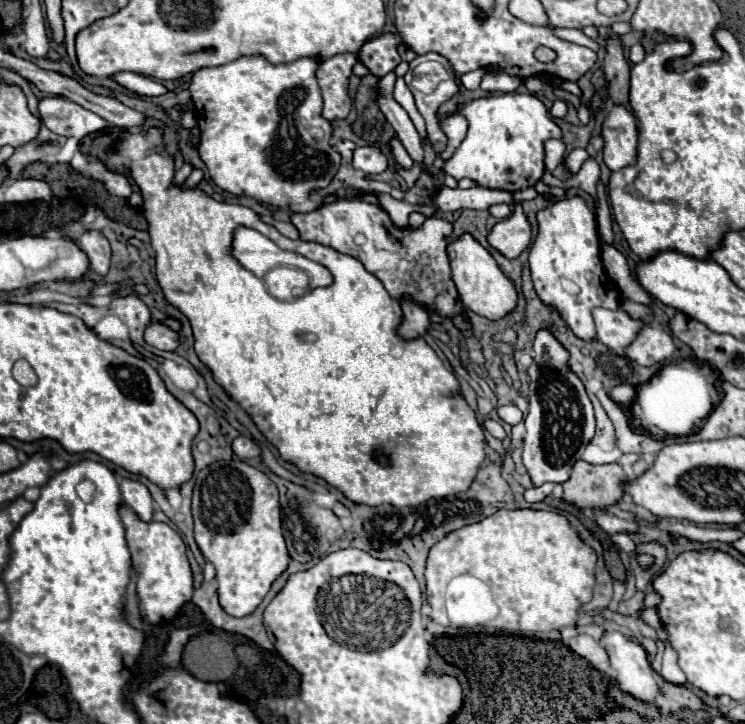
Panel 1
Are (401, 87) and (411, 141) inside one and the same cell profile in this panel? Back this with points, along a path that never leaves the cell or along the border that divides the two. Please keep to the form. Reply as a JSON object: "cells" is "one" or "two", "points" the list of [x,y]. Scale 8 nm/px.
{"cells":"two","points":[[397,78],[392,95],[410,116],[421,137],[421,141]]}

